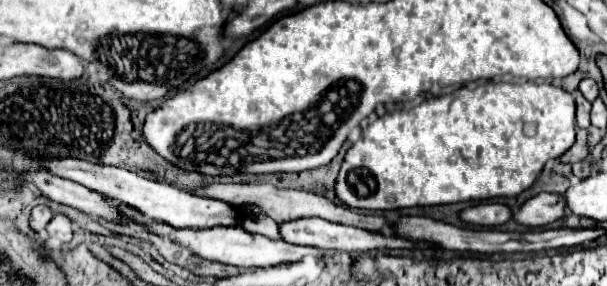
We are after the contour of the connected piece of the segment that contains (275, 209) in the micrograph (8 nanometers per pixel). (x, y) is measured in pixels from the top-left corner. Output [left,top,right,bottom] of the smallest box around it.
[194,184,392,230]

